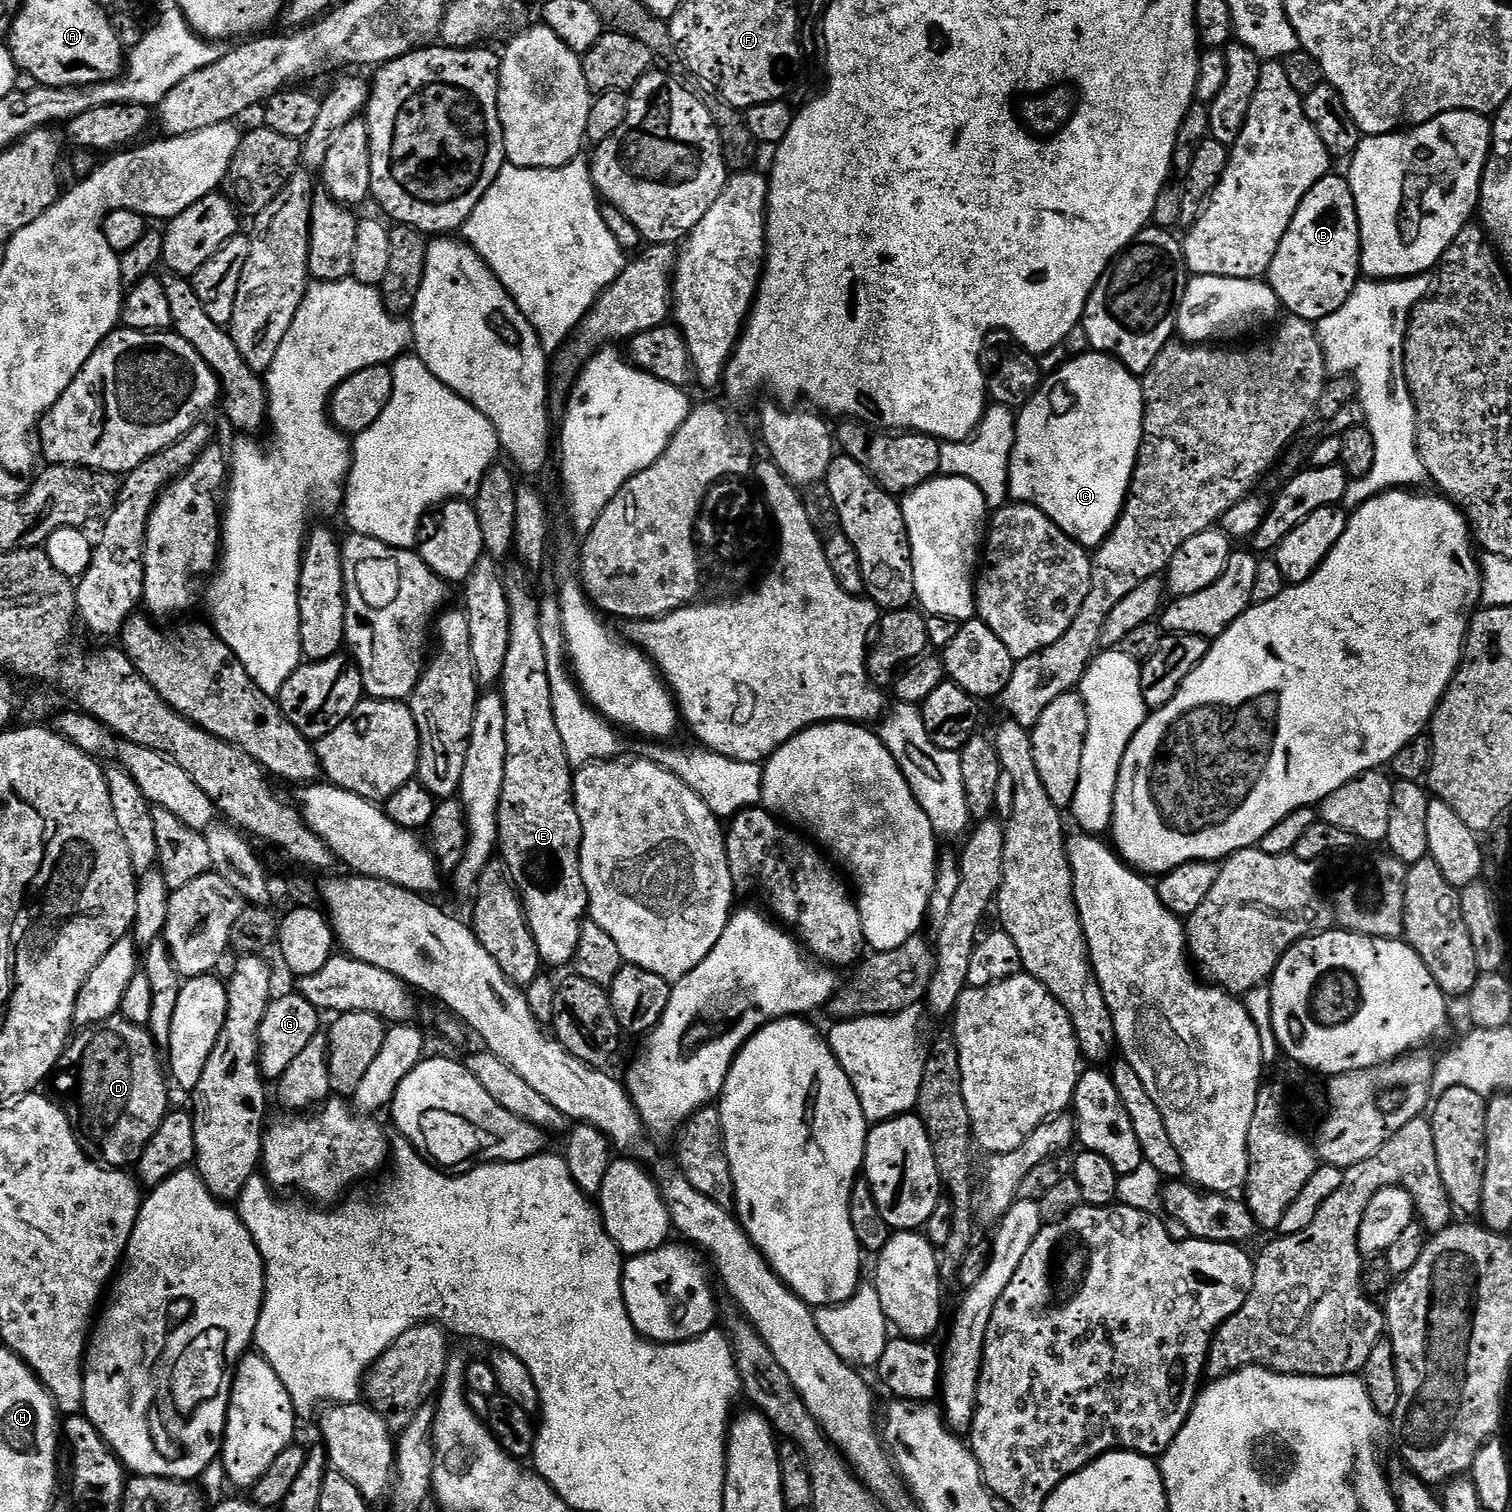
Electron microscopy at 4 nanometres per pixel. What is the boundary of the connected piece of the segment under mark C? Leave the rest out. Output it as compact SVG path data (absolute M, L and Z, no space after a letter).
M1087 351L1082 356L1071 357L1052 377L1045 379L1040 388L1030 398L1030 402L1019 409L1016 418L1016 445L1012 448L1012 460L1008 463L1008 491L1013 501L1021 504L1033 504L1040 508L1049 518L1081 544L1085 550L1095 550L1103 544L1112 527L1118 522L1120 511L1124 509L1124 501L1128 489L1132 486L1132 471L1136 469L1136 459L1140 457L1140 445L1144 443L1144 386L1127 368L1120 365L1102 352Z

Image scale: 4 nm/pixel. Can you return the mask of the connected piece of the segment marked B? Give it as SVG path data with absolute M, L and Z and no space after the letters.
M1343 175L1323 176L1302 198L1267 270L1266 283L1291 315L1318 322L1348 301L1361 276L1360 219L1352 187Z

